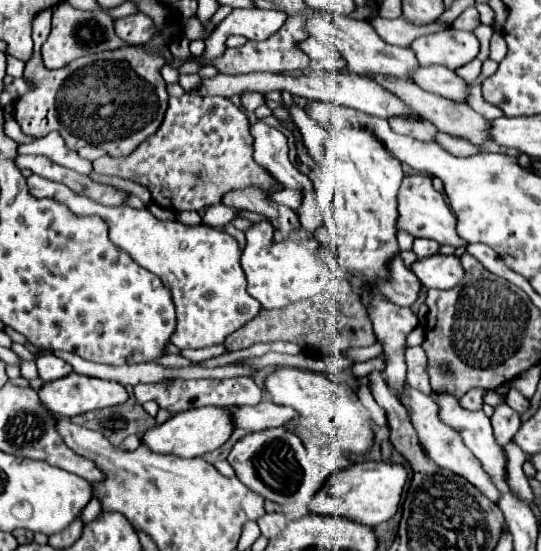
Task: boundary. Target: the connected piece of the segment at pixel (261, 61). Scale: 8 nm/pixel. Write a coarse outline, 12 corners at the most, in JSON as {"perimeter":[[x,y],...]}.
{"perimeter":[[292,18],[262,42],[228,48],[222,74],[292,72],[308,66],[296,44],[304,20]]}

